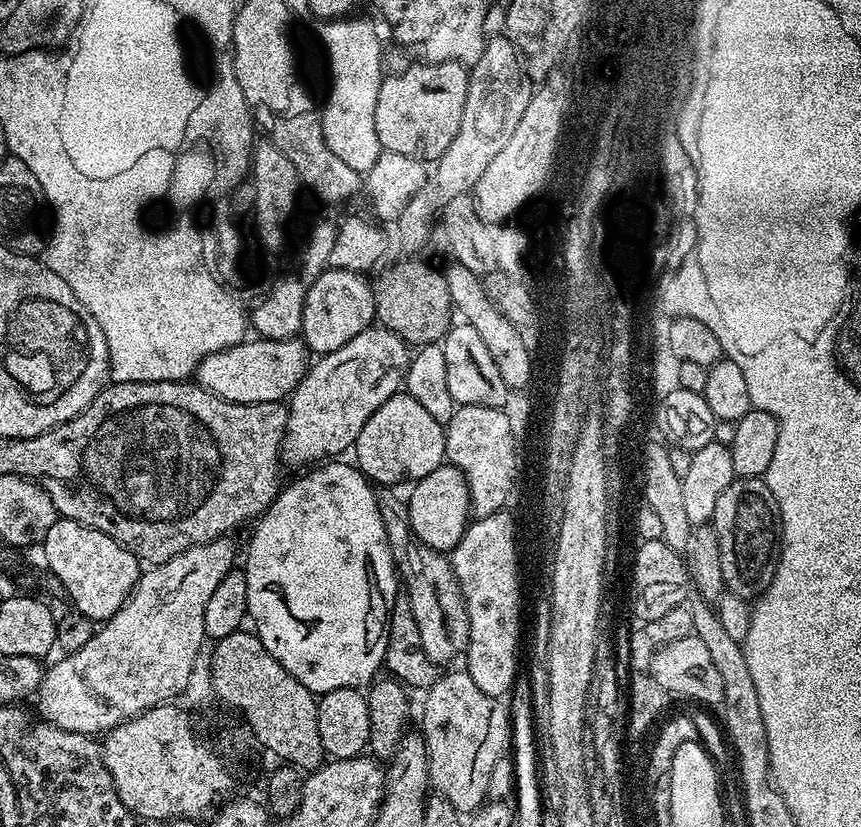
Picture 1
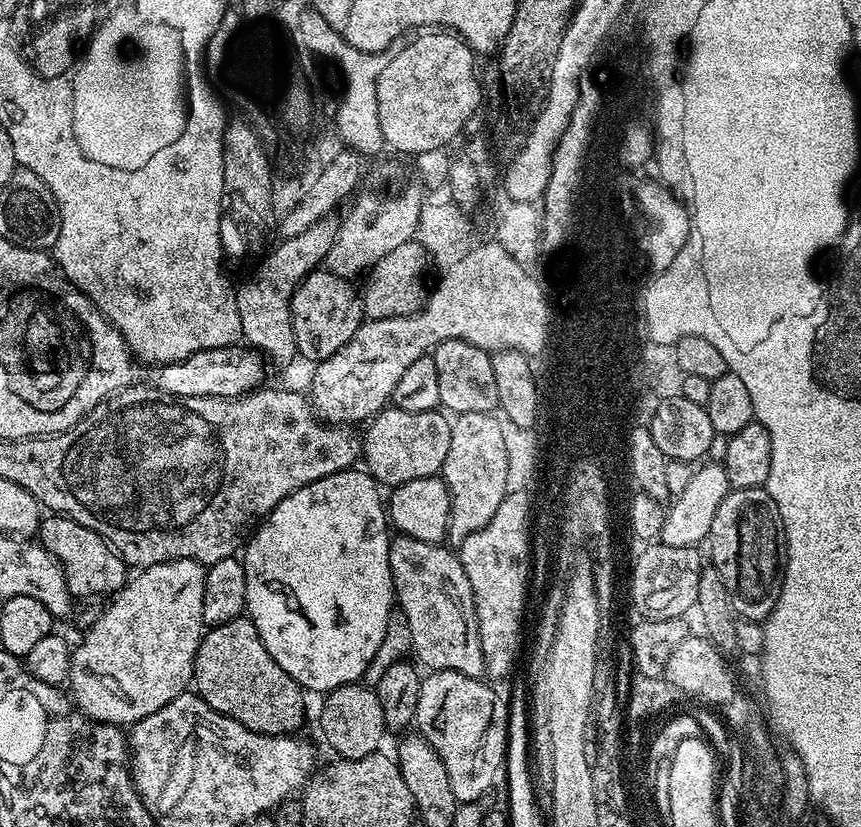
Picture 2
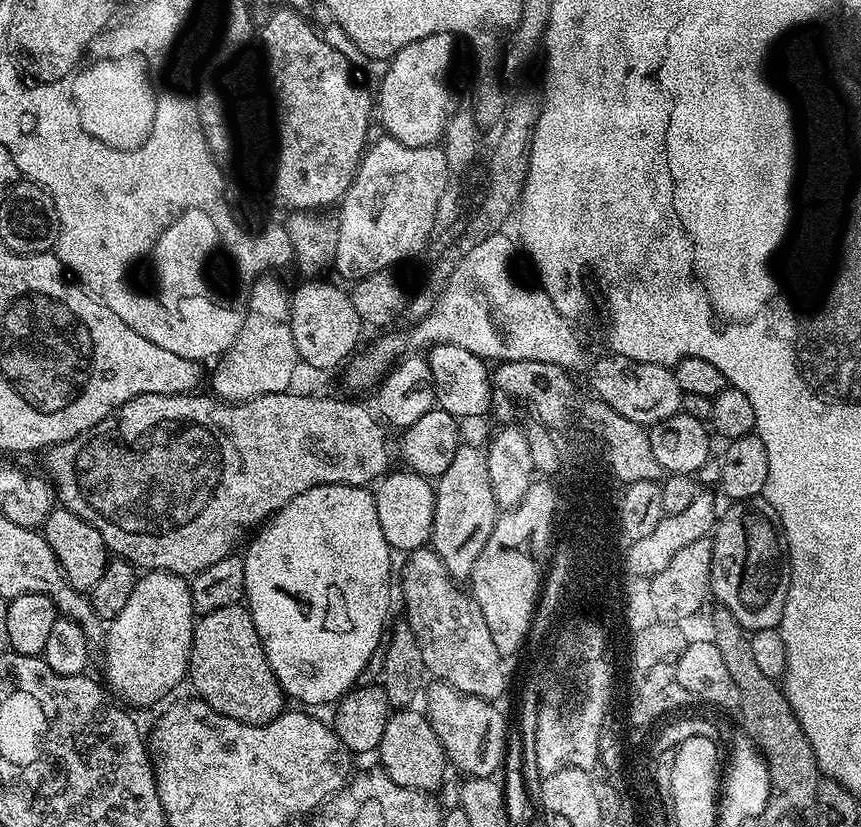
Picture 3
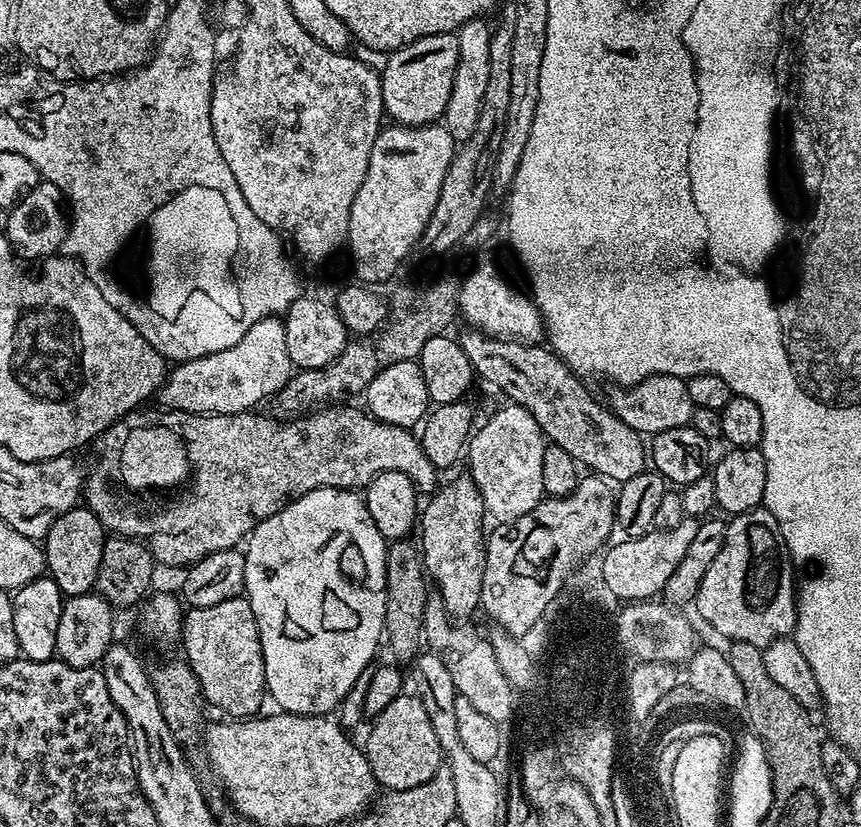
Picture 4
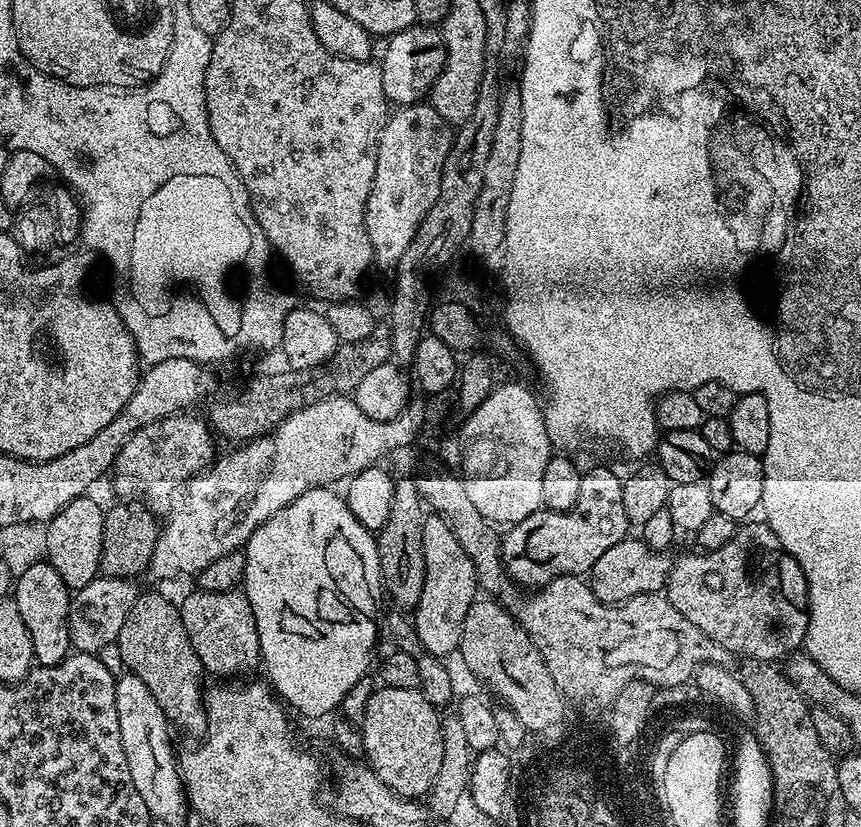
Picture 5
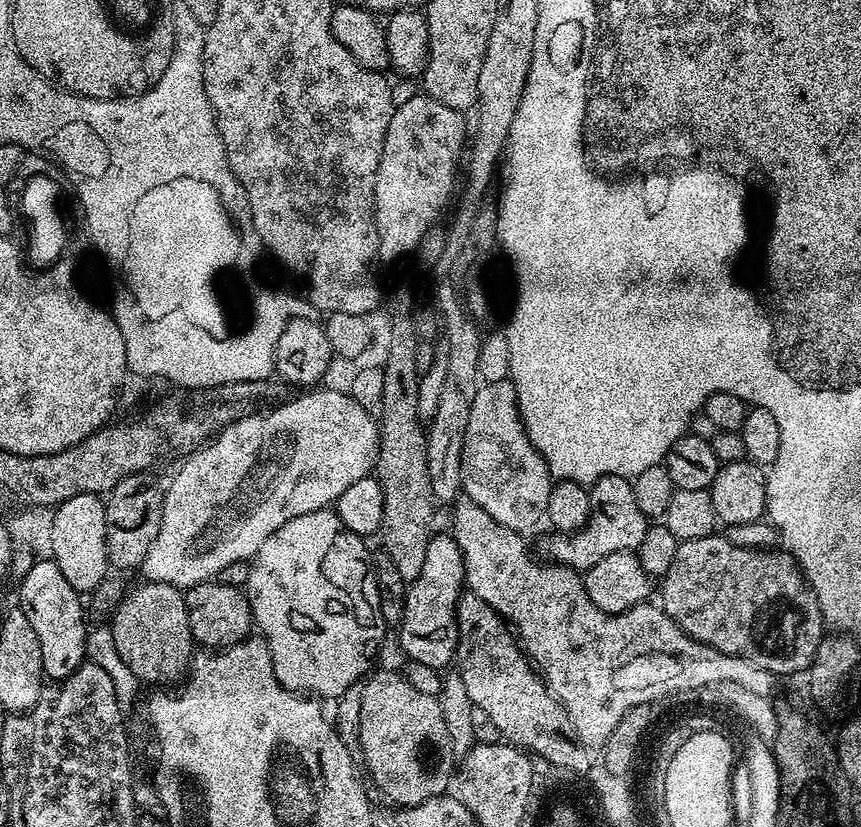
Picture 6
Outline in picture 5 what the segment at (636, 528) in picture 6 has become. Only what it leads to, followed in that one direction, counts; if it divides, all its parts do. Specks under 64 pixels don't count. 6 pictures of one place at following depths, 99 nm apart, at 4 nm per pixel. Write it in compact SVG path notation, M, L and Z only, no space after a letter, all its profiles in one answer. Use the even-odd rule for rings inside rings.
M592 468L582 475L582 494L573 511L539 510L511 525L505 531L508 533L503 533L500 555L504 558L504 570L512 579L512 583L528 590L535 590L559 576L580 576L591 573L594 562L598 562L598 558L602 558L602 554L606 554L610 546L622 542L629 535L630 521L626 514L626 506L622 506L623 489L624 481L619 475L616 477L608 468Z

